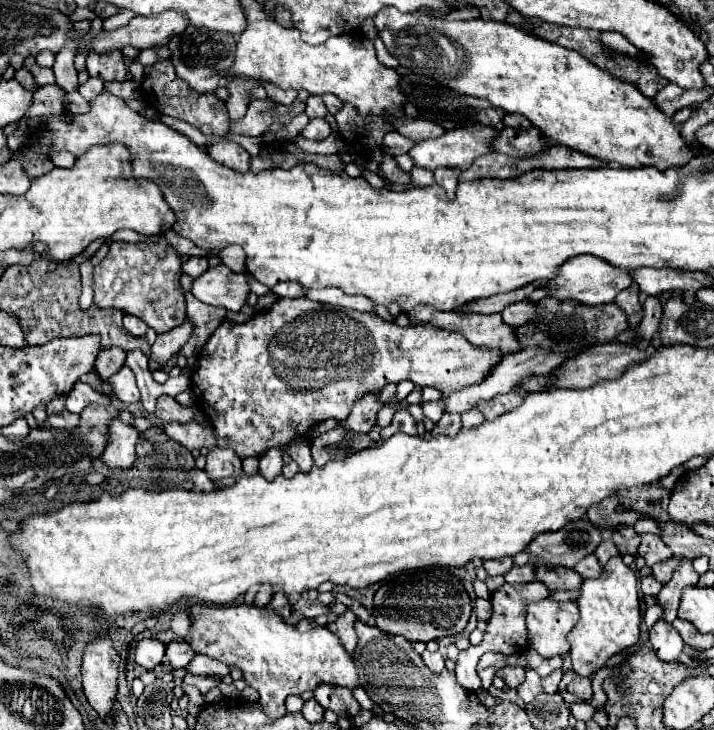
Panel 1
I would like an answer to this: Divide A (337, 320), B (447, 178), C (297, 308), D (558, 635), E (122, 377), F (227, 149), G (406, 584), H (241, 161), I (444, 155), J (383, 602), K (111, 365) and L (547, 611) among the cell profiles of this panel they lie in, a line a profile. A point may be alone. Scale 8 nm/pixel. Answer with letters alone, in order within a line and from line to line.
A C
B
D L
E
F H
G J
I
K

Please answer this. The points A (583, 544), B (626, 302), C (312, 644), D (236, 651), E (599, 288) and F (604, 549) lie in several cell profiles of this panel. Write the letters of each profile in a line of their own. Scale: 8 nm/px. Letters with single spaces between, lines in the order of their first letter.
A
B
C D
E
F

